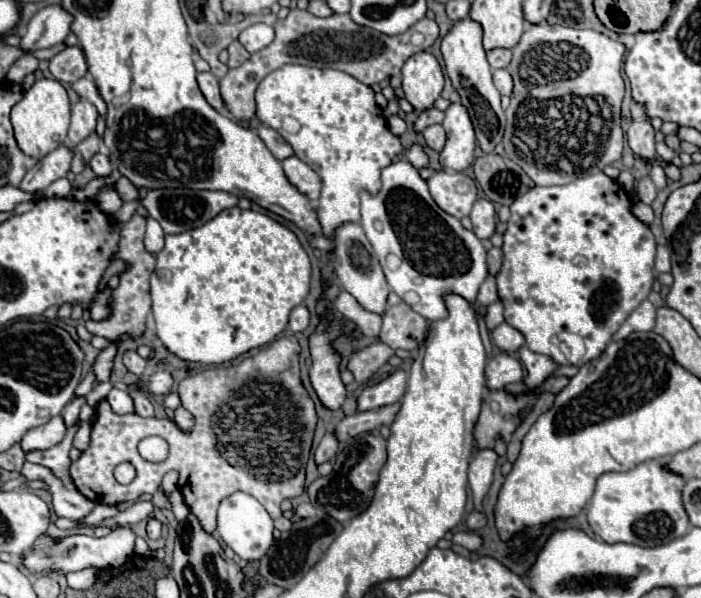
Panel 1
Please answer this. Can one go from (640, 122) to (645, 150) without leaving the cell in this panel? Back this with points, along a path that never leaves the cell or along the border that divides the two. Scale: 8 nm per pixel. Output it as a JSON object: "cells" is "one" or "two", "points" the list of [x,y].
{"cells":"one","points":[[640,136]]}

